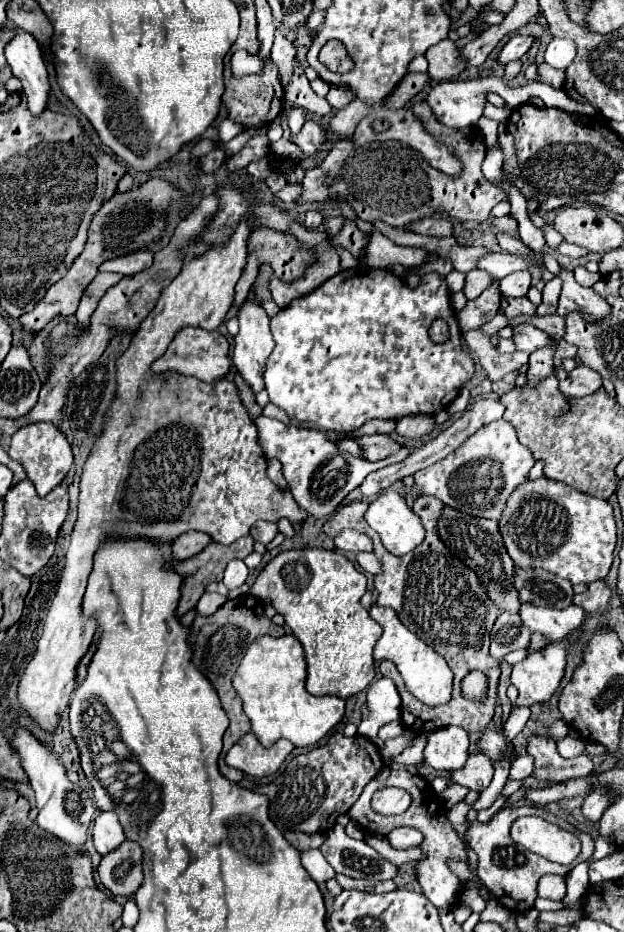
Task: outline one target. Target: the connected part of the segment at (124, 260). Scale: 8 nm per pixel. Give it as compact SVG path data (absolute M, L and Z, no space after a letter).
M137 251L125 257L117 257L111 261L105 261L99 271L113 271L113 273L121 273L121 275L135 275L139 271L143 271L145 267L153 265L153 253L151 251Z

